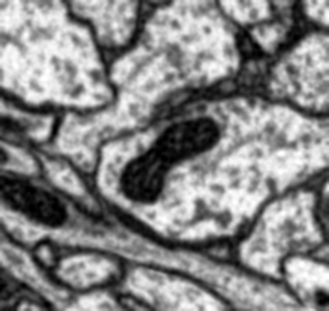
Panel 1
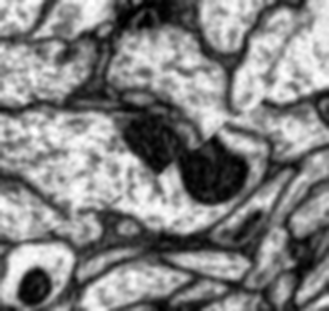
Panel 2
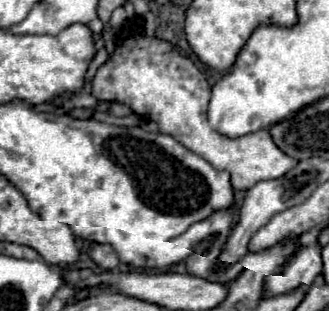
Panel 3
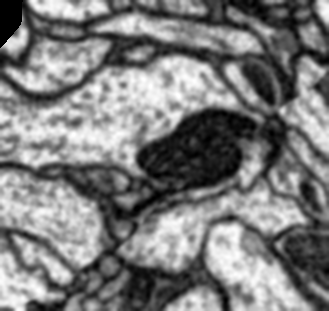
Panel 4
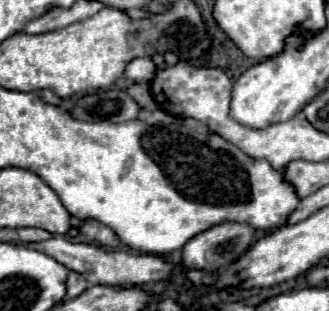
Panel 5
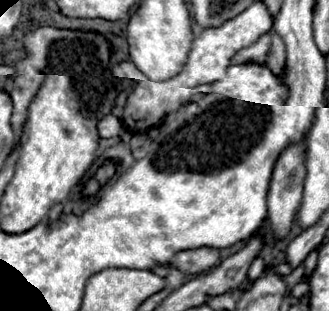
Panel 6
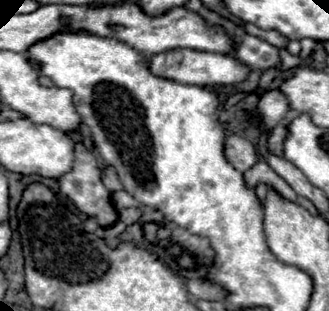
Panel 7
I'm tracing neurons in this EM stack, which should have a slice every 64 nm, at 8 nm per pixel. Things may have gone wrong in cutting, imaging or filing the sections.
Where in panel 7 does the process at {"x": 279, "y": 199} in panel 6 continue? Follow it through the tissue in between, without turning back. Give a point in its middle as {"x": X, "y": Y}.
{"x": 186, "y": 65}

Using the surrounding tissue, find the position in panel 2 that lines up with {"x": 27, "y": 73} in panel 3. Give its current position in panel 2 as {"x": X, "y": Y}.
{"x": 44, "y": 77}

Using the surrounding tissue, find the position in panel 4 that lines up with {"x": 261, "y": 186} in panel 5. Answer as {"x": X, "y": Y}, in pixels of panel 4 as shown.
{"x": 254, "y": 161}

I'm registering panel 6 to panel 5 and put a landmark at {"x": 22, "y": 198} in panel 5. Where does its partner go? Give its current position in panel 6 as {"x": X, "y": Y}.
{"x": 115, "y": 293}

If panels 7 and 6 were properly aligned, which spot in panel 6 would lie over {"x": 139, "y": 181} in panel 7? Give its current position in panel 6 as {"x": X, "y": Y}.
{"x": 172, "y": 146}

